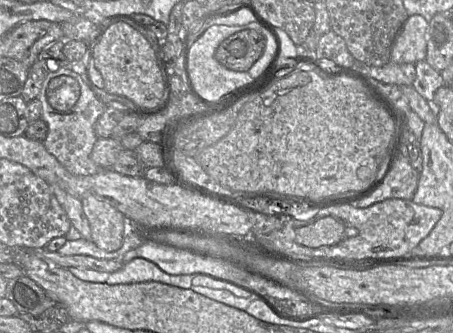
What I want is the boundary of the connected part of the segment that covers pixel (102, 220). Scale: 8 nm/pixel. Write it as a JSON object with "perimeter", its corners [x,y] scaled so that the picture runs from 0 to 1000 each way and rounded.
{"perimeter":[[[205,586],[183,592],[179,610],[199,679],[203,727],[236,757],[263,748],[285,676],[276,649]]]}

